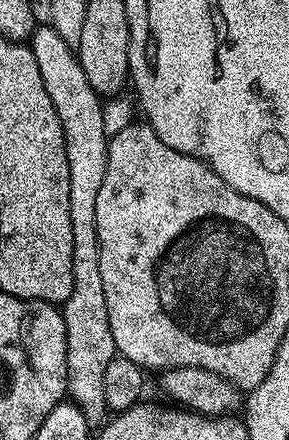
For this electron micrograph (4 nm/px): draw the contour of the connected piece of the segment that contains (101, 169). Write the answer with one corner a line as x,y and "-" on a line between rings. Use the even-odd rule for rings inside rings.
40,24
31,34
29,44
33,51
33,59
37,59
37,67
41,70
45,91
57,111
57,119
61,119
61,131
65,139
65,159
69,159
69,223
73,223
73,291
69,299
61,305
67,344
67,393
89,423
99,420
102,422
109,413
105,403
105,367
109,367
109,363
117,355
113,343
113,331
109,331
105,287
101,287
101,251
97,243
97,195
101,191
101,182
105,179
109,140
105,131
104,102
99,93
93,91
93,87
89,87
89,79
85,76
85,70
81,68
76,50
65,43
65,39
61,39
61,35
57,35
57,31
53,31
50,24

